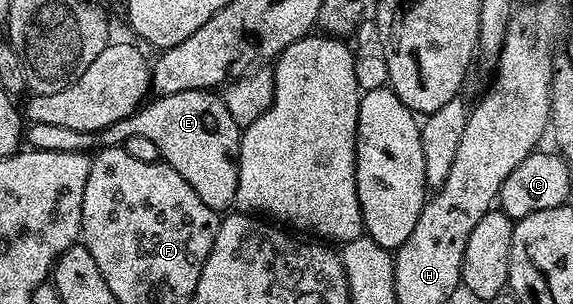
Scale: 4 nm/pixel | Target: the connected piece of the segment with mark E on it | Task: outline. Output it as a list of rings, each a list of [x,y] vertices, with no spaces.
[[[206,89],[168,94],[157,100],[160,102],[148,101],[134,114],[122,118],[107,129],[89,134],[51,124],[31,124],[28,130],[26,127],[25,142],[28,147],[37,150],[75,150],[79,154],[87,154],[98,151],[100,147],[126,143],[126,138],[144,138],[149,145],[155,146],[156,152],[160,154],[156,155],[183,177],[185,184],[197,192],[199,199],[210,210],[223,212],[228,209],[227,205],[235,202],[241,130],[227,111],[226,101],[219,99],[218,102],[210,96]]]

